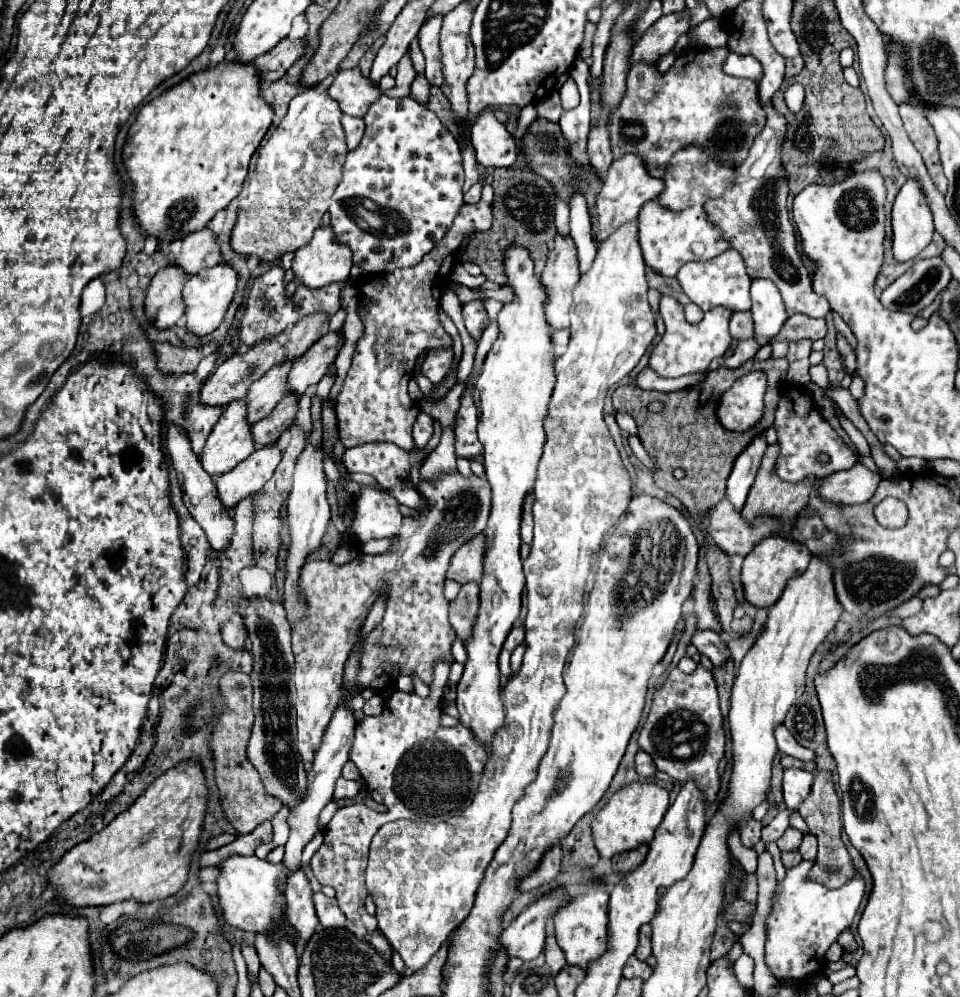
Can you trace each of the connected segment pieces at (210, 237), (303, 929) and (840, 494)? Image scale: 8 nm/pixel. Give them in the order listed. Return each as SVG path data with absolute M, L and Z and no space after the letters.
M209 227L189 233L183 239L183 249L175 259L175 263L181 265L187 275L195 275L203 267L213 267L219 261L221 261L219 241L217 241L217 235Z
M303 869L293 871L287 879L287 917L291 921L291 925L297 929L297 941L295 941L295 949L297 955L303 953L305 943L309 941L309 937L313 935L315 925L319 923L315 917L315 907L311 905L311 883L305 875Z
M855 463L851 469L835 471L823 477L823 483L819 485L817 493L823 501L829 501L829 503L855 505L855 503L869 501L879 481L881 481L879 473L869 471L861 463Z

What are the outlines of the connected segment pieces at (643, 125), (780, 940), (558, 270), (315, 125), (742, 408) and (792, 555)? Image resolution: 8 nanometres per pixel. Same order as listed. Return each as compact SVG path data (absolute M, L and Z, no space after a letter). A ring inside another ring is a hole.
M719 47L719 49L687 49L681 57L677 57L677 63L667 71L667 73L659 73L657 65L633 65L631 71L629 71L629 77L627 77L627 93L619 105L619 109L609 117L611 121L611 149L613 149L613 155L615 159L619 159L621 155L625 153L639 153L645 161L647 161L647 169L653 177L663 177L665 173L665 167L667 167L667 161L671 161L673 153L679 151L679 149L685 149L685 147L691 147L691 145L697 145L699 149L703 149L703 153L707 153L709 157L715 157L715 161L723 161L725 165L741 165L745 159L747 159L747 153L751 149L751 141L761 133L763 125L765 125L765 111L763 107L759 105L759 99L757 99L757 85L749 79L737 79L737 77L729 77L727 73L723 73L723 61L727 59L727 53L729 49L727 47ZM725 101L733 101L733 107L727 107Z
M803 861L787 869L787 877L775 893L777 901L767 919L765 943L765 963L775 977L805 981L805 977L821 971L825 967L825 951L835 943L837 935L851 925L865 895L865 879L859 871L839 889L829 889L809 879L811 867L813 861Z
M557 235L541 275L541 283L547 293L545 319L551 329L569 327L569 309L573 303L573 289L577 281L579 281L579 269L577 269L575 243L571 239Z
M317 85L303 87L299 95L295 95L289 103L289 111L283 121L273 129L267 143L259 151L255 175L249 181L247 201L239 209L239 217L231 235L233 249L245 255L257 253L263 261L275 261L287 251L297 251L307 245L313 237L313 231L319 227L323 213L329 207L331 195L341 181L341 169L347 155L347 141L343 137L341 125L341 109L337 101L327 97L327 89L319 89Z
M751 371L739 377L733 387L721 397L717 415L727 429L747 431L763 415L763 393L767 377L763 371Z
M771 535L765 537L743 561L743 571L741 571L741 581L745 587L745 597L749 603L753 603L755 607L771 607L783 593L785 583L803 573L809 565L811 553L803 543L797 543L789 537L781 537L781 535Z

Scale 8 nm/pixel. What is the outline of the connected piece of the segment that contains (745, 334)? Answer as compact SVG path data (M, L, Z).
M739 311L731 317L731 335L737 341L745 341L745 339L753 337L753 325L751 325L749 311Z

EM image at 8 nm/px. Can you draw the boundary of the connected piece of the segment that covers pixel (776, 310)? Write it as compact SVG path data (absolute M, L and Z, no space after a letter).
M761 277L753 279L751 283L751 301L755 339L759 341L759 345L765 345L773 335L779 333L781 325L787 319L787 311L783 309L783 299L779 297L779 289L775 289L775 283Z

